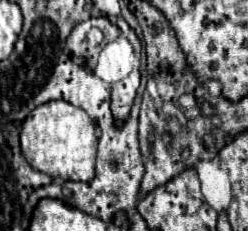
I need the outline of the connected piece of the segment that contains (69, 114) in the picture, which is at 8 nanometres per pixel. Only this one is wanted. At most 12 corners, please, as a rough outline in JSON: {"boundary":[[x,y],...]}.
{"boundary":[[67,101],[39,105],[21,151],[49,177],[91,181],[97,135]]}

